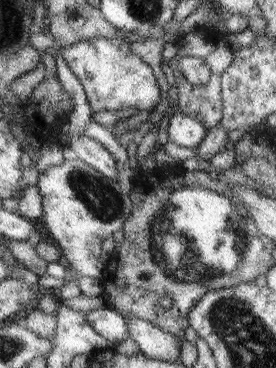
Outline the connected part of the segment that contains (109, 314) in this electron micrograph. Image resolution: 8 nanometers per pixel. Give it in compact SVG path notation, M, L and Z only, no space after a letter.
M102 307L91 310L85 314L85 318L87 324L108 341L109 349L117 347L120 341L131 337L127 332L127 319L116 309Z

